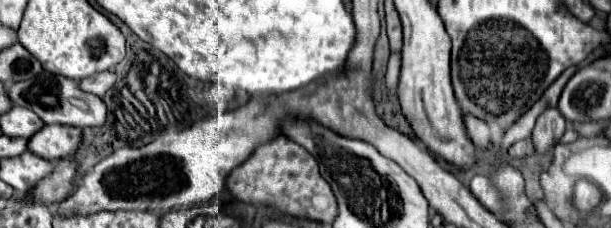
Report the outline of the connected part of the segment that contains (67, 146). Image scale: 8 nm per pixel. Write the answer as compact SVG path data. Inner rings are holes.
M45 125L33 137L29 137L29 151L47 159L57 161L77 151L81 143L81 129L67 125Z

